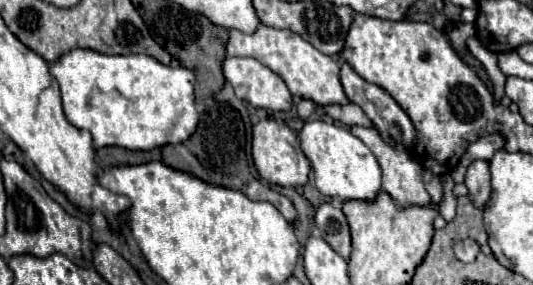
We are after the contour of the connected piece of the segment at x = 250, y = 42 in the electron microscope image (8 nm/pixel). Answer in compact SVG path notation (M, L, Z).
M259 24L259 28L253 34L243 34L239 30L229 30L229 42L227 42L227 56L251 56L265 66L269 66L275 74L279 74L293 96L311 98L317 106L325 104L347 104L347 96L343 92L341 80L339 80L339 60L333 60L331 56L319 52L315 46L311 46L305 38L291 30L279 30L271 26Z

